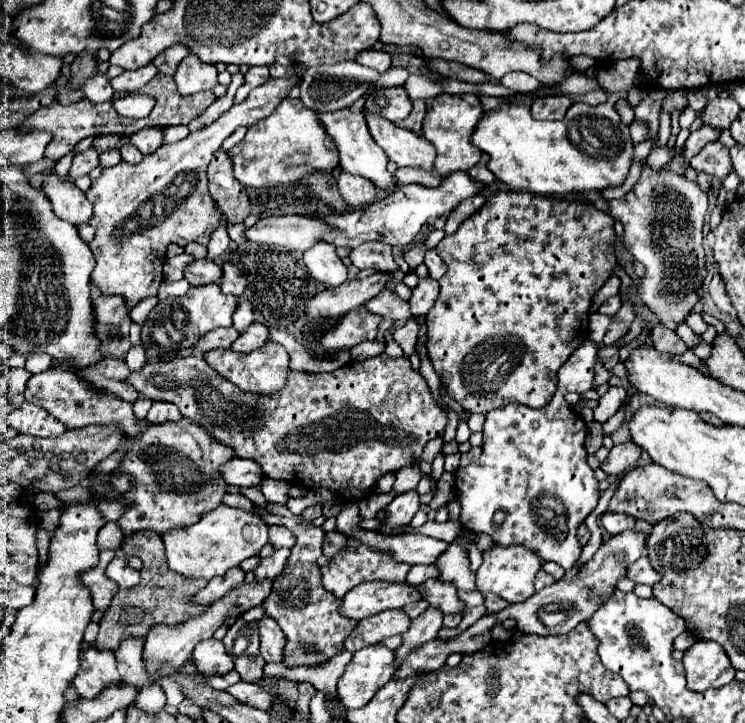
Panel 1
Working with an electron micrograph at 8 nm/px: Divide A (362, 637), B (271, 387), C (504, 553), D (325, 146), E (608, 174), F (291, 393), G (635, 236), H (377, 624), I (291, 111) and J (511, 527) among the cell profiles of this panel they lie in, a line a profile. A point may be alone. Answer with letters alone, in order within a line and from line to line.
A H
B
C
D I
E
F
G
J

